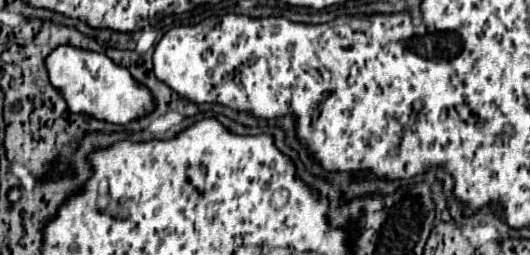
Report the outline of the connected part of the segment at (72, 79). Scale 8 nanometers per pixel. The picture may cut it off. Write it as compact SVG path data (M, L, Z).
M61 44L53 48L51 54L45 58L45 66L51 84L57 90L61 90L63 98L69 104L69 110L75 114L83 112L99 120L125 124L133 118L149 114L155 108L151 92L145 86L139 86L127 68L117 66L109 56L101 52L91 52L71 44Z

